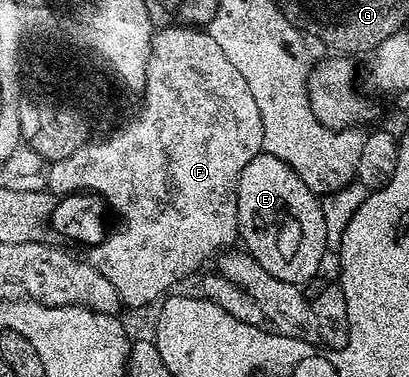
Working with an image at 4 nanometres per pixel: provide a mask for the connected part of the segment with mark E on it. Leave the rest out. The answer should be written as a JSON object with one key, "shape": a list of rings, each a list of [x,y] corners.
{"shape":[[[264,152],[257,154],[255,160],[243,168],[237,181],[237,229],[244,249],[255,260],[259,260],[259,264],[263,264],[271,276],[279,276],[279,280],[306,284],[316,276],[327,253],[327,228],[323,224],[321,198],[309,190],[299,176],[295,176],[288,164]]]}

